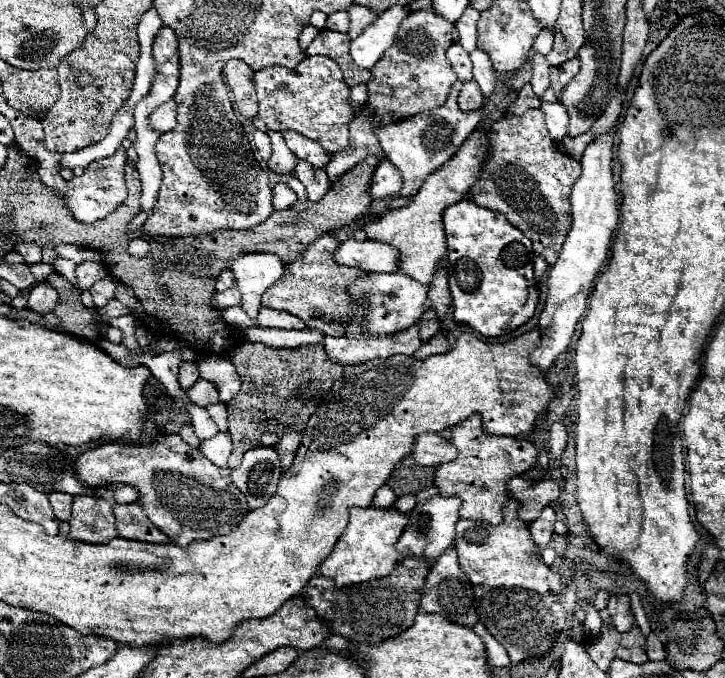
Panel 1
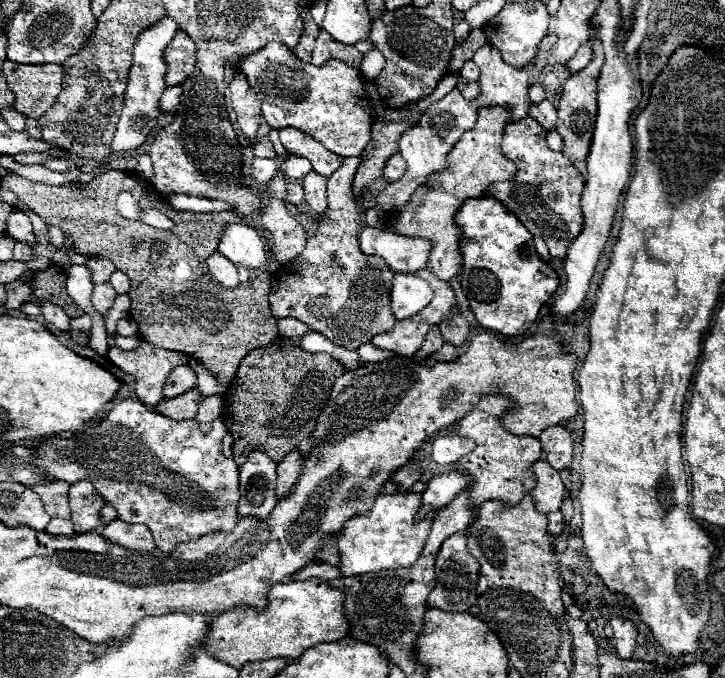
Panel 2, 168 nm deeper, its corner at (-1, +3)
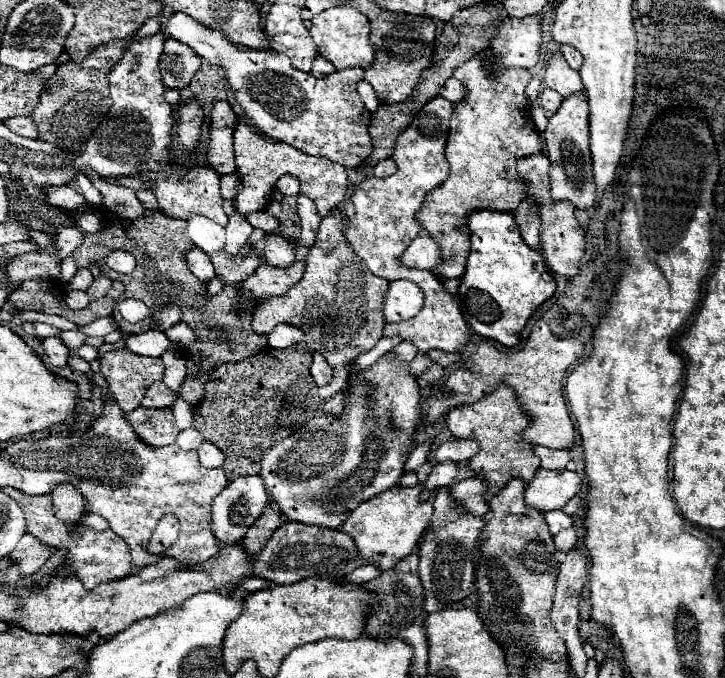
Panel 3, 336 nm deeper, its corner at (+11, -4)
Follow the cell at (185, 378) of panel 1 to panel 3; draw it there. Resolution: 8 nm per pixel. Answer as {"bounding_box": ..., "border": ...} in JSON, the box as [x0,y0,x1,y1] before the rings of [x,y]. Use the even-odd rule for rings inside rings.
{"bounding_box":[142,382,178,408],"border":[[[156,382],[144,394],[142,406],[146,406],[146,408],[166,408],[166,406],[172,406],[176,402],[176,398],[178,398],[178,394],[172,392],[164,382]]]}

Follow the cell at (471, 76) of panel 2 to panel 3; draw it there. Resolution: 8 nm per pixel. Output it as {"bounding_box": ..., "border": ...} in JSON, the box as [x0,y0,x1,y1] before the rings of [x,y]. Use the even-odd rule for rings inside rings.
{"bounding_box":[416,56,542,280],"border":[[[474,56],[472,60],[466,60],[454,72],[454,78],[464,84],[466,96],[462,98],[460,104],[456,104],[454,116],[450,120],[450,136],[448,136],[448,144],[446,144],[446,160],[450,162],[450,176],[440,186],[436,186],[434,190],[430,190],[426,194],[424,204],[416,214],[416,220],[426,230],[426,234],[440,246],[442,262],[430,270],[438,280],[460,278],[460,274],[464,272],[464,260],[468,258],[468,228],[464,228],[466,212],[472,212],[472,210],[498,210],[498,212],[516,210],[518,204],[526,196],[526,184],[524,184],[524,180],[518,178],[518,172],[516,172],[516,158],[542,152],[540,134],[532,122],[530,104],[524,96],[524,88],[528,86],[528,82],[532,78],[532,74],[528,70],[500,68],[494,62],[494,78],[492,78],[490,68],[486,64],[482,64],[478,56]]]}

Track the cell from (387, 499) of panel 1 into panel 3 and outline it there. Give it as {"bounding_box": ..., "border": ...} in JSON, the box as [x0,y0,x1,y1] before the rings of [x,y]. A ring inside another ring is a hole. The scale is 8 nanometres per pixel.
{"bounding_box":[404,442,430,472],"border":[[[424,442],[424,444],[416,446],[412,450],[412,454],[408,456],[406,464],[404,464],[404,472],[414,472],[418,466],[422,466],[426,462],[426,458],[428,458],[428,452],[430,452],[430,442]]]}

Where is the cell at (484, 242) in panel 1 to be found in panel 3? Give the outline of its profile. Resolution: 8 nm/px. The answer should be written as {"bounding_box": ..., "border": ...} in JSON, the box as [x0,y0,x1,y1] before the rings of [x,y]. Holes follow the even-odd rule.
{"bounding_box":[458,210,556,346],"border":[[[474,210],[466,216],[466,226],[470,230],[470,254],[458,286],[458,300],[466,310],[462,312],[464,320],[474,334],[516,346],[530,314],[554,294],[556,280],[544,258],[522,242],[510,212]]]}

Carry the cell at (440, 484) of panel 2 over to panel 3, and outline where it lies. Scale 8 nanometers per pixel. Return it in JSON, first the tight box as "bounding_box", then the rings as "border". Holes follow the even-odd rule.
{"bounding_box":[424,464,458,494],"border":[[[436,464],[428,476],[428,480],[424,482],[424,488],[428,494],[432,494],[434,490],[438,488],[444,488],[444,486],[450,486],[452,480],[456,478],[458,474],[458,466],[456,464]]]}

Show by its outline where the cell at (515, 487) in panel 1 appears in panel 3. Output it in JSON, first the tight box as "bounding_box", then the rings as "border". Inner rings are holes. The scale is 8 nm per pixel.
{"bounding_box":[526,468,582,512],"border":[[[538,468],[532,482],[526,486],[526,506],[536,508],[540,512],[560,510],[572,496],[576,496],[582,488],[582,478],[570,470],[550,472]]]}

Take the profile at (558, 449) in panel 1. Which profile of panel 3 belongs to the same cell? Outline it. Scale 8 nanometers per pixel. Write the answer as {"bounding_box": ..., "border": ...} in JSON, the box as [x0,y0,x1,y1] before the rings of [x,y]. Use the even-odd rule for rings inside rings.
{"bounding_box":[534,446,570,470],"border":[[[534,446],[536,456],[542,460],[542,468],[546,470],[562,470],[566,468],[570,454],[568,450],[552,450],[552,448],[544,448],[544,446]]]}

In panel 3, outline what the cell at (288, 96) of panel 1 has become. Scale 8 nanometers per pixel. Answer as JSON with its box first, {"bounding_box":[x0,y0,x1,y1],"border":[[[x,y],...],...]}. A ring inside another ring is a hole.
{"bounding_box":[166,12,372,168],"border":[[[174,12],[168,18],[166,24],[166,34],[188,44],[194,48],[208,64],[220,66],[226,72],[226,78],[230,82],[230,90],[234,92],[238,104],[246,112],[246,116],[254,122],[254,126],[264,132],[272,140],[286,142],[310,156],[324,156],[336,164],[342,164],[346,168],[356,168],[366,160],[372,152],[372,142],[368,136],[368,120],[370,112],[364,108],[358,92],[356,92],[356,82],[362,78],[362,68],[346,68],[340,72],[334,72],[326,78],[316,78],[312,72],[300,72],[296,70],[288,56],[274,52],[272,48],[268,50],[238,50],[234,44],[230,44],[220,32],[208,30],[184,12]]]}

